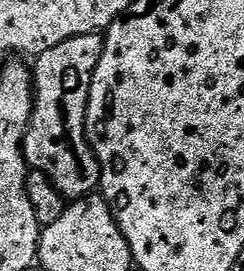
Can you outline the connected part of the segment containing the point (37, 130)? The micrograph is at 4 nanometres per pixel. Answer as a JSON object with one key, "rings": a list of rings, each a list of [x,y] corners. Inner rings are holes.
{"rings":[[[101,33],[72,36],[72,40],[64,40],[64,44],[56,44],[56,48],[48,48],[48,52],[37,55],[32,62],[34,111],[30,117],[30,127],[26,130],[22,150],[26,153],[27,167],[30,170],[44,172],[44,176],[48,176],[52,184],[56,184],[58,191],[68,200],[87,198],[89,194],[99,189],[102,181],[100,164],[94,159],[94,150],[86,138],[86,113],[92,76],[96,72],[96,64],[100,64],[105,43],[106,39]]]}

